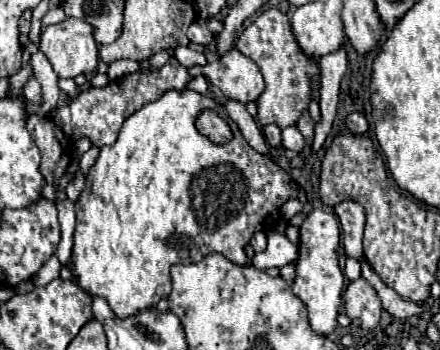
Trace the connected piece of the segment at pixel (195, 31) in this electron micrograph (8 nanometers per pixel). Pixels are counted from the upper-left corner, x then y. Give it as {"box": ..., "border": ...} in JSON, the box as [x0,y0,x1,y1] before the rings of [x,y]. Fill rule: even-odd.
{"box":[187,17,213,45],"border":[[[201,17],[191,23],[187,37],[189,37],[191,43],[201,43],[201,45],[209,45],[213,41],[213,35],[207,29],[207,21],[201,19]]]}

